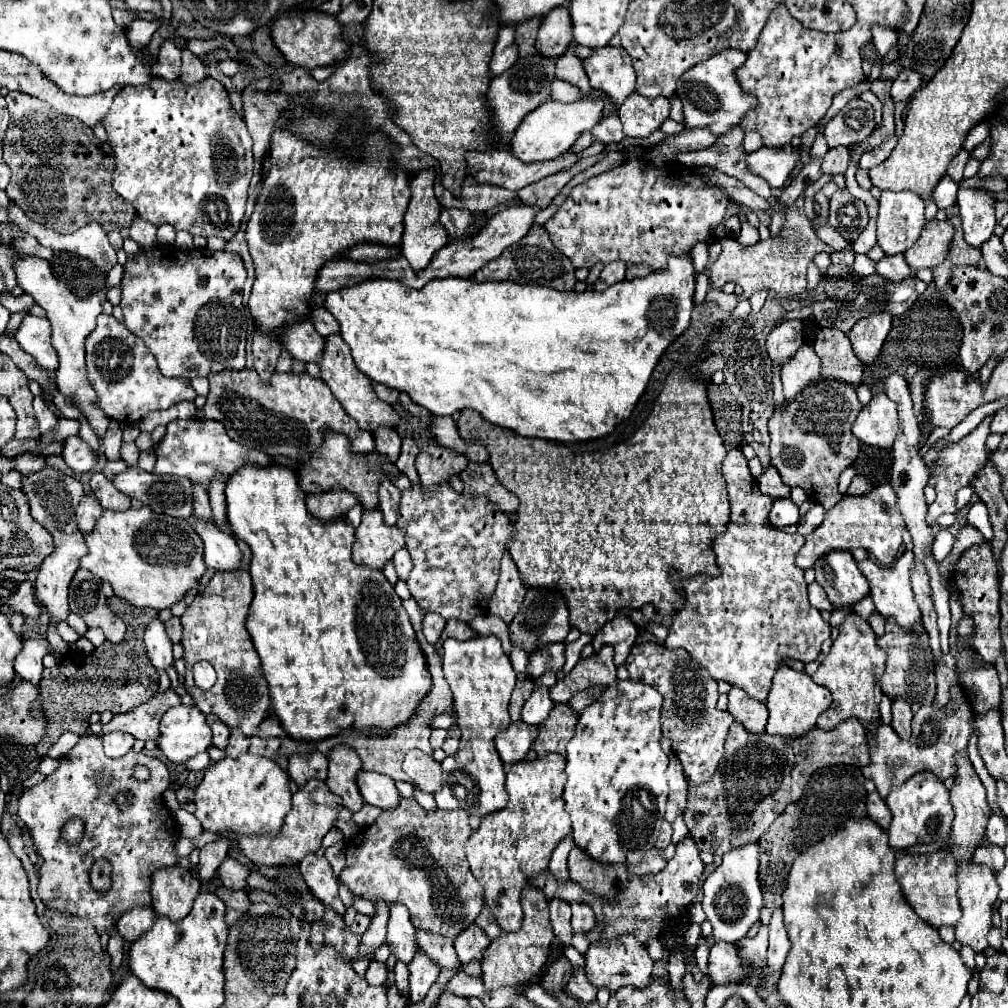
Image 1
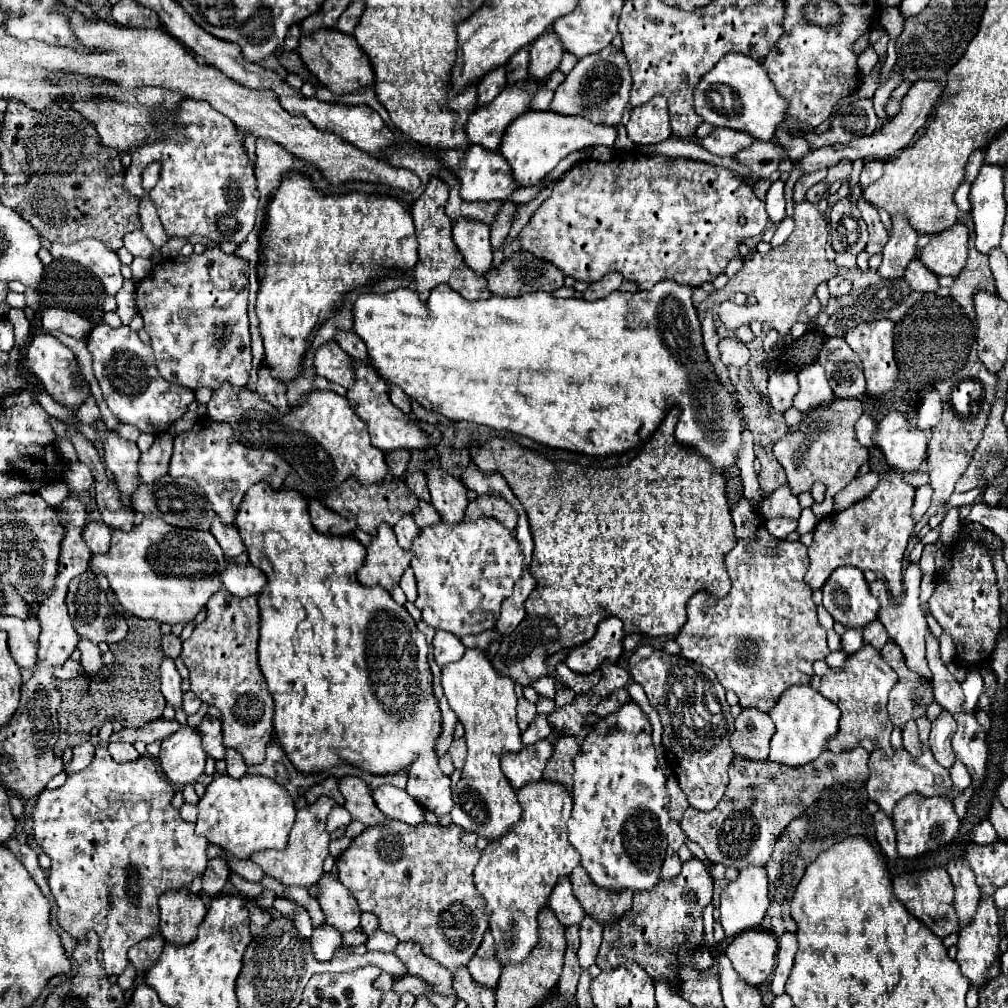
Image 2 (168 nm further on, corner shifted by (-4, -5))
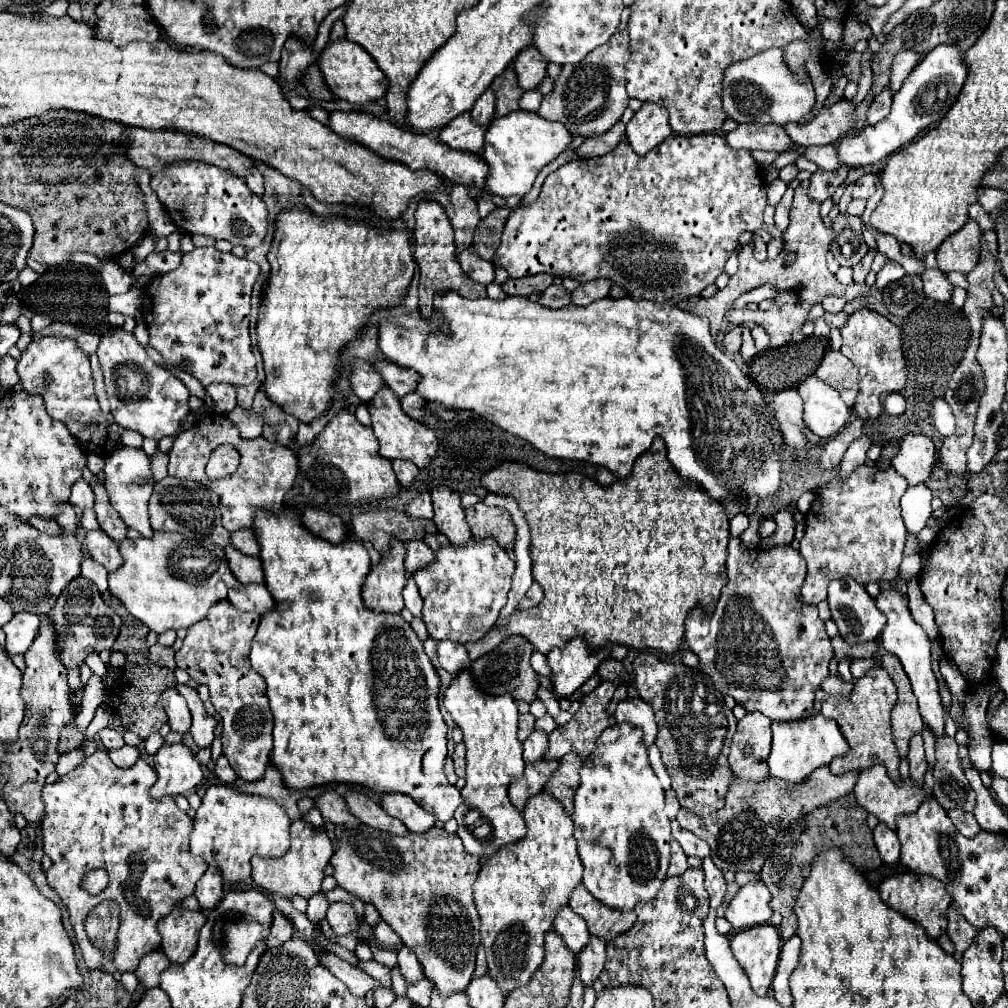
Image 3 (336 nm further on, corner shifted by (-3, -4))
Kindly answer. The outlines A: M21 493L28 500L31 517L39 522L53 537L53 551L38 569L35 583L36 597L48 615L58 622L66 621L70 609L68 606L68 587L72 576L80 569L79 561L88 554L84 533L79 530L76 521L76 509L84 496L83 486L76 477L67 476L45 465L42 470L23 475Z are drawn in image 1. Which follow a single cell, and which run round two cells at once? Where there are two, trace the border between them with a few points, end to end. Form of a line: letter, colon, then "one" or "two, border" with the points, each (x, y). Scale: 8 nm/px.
A: one

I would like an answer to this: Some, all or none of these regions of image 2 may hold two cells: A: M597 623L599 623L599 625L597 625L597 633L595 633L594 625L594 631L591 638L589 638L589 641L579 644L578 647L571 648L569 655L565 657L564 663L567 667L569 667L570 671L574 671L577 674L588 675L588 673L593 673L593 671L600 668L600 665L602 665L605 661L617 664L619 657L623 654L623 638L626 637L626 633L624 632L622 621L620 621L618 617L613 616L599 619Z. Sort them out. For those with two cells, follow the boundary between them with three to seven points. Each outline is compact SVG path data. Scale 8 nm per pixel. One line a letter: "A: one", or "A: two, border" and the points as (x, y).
A: one

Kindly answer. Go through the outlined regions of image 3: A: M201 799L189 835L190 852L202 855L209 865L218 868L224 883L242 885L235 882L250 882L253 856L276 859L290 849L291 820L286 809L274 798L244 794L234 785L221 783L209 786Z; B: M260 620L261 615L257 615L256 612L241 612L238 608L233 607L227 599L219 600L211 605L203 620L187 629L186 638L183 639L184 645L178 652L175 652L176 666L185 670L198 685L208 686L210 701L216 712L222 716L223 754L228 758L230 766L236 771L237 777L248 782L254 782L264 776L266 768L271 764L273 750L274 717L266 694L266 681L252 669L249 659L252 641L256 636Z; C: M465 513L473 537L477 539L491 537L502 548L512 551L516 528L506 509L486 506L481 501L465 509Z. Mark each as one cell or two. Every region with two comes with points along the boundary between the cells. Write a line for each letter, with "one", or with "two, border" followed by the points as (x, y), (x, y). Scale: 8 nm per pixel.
A: one
B: one
C: one

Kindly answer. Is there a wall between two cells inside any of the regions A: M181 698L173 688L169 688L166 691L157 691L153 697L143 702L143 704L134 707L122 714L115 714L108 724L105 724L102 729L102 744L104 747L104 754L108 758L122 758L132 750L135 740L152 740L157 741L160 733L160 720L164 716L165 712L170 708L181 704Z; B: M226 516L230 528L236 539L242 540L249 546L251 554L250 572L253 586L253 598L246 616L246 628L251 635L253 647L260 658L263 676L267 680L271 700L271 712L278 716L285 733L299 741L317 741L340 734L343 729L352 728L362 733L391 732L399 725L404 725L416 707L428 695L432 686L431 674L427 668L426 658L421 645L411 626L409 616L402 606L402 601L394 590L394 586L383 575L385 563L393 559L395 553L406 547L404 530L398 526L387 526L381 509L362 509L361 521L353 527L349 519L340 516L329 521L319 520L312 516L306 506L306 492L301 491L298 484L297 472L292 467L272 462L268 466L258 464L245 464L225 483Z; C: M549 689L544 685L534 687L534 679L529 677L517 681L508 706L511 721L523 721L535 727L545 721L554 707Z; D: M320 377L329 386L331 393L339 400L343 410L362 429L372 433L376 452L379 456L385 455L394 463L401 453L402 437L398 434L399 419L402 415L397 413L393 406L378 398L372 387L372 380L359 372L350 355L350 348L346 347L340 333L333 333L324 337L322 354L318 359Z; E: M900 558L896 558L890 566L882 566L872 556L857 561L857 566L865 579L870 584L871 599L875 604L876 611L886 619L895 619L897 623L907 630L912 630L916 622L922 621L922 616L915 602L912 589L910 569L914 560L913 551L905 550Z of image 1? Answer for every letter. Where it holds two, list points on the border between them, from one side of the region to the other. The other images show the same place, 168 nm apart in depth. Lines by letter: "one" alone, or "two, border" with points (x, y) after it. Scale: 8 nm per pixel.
A: two, border (103, 733), (119, 730), (128, 732), (136, 738)
B: two, border (354, 527), (351, 558), (356, 563), (381, 569)
C: two, border (534, 687), (522, 704), (520, 720)
D: two, border (398, 428), (380, 425), (371, 432)
E: one

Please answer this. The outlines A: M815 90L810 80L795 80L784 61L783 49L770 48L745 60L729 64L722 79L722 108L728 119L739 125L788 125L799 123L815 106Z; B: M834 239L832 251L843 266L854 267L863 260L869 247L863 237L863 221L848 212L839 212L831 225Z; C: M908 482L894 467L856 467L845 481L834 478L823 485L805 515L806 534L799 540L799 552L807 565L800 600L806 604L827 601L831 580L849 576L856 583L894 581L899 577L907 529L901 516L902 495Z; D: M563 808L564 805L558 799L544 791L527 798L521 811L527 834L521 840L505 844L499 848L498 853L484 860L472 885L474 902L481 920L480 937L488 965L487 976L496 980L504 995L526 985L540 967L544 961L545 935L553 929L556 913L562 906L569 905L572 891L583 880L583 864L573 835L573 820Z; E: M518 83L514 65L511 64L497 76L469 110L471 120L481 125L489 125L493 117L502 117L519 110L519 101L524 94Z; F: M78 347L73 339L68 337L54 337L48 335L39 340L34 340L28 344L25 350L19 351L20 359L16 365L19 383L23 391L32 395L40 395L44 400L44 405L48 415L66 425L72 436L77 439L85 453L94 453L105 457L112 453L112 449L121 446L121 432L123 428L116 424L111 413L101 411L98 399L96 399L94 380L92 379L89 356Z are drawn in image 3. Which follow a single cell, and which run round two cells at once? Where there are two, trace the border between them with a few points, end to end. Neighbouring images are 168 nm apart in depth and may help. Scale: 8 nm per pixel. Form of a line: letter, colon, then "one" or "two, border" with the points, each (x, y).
A: one
B: one
C: one
D: one
E: two, border (489, 87), (495, 96), (494, 115)
F: one

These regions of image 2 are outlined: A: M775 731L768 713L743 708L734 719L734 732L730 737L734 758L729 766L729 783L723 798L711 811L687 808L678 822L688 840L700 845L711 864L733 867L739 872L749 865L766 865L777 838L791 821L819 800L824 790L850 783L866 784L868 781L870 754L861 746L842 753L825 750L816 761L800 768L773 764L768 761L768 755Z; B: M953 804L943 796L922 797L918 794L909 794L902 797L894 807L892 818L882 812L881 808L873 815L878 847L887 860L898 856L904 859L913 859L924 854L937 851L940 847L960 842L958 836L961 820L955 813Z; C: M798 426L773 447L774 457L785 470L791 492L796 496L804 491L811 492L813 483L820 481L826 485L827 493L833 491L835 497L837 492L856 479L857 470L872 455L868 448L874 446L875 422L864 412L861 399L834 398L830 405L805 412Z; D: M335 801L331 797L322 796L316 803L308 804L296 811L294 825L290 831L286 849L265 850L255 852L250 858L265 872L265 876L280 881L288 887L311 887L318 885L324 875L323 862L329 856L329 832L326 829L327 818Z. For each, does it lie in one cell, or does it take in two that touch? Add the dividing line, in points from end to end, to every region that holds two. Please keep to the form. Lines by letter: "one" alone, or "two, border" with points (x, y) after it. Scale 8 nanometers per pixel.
A: two, border (734, 758), (739, 757), (754, 761), (767, 760)
B: two, border (892, 818), (895, 837), (898, 855)
C: two, border (863, 411), (854, 422), (853, 430), (856, 440), (863, 447), (867, 448)
D: one

